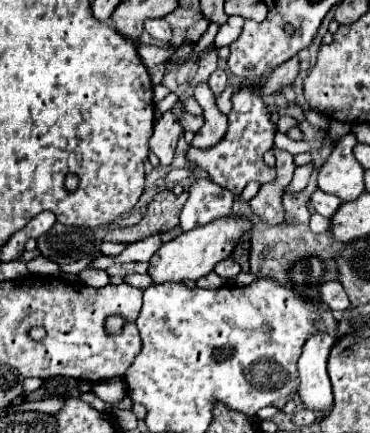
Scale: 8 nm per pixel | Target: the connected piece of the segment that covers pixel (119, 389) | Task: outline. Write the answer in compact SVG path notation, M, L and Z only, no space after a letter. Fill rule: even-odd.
M114 377L94 385L94 393L106 403L118 403L126 395L126 383L122 377Z

